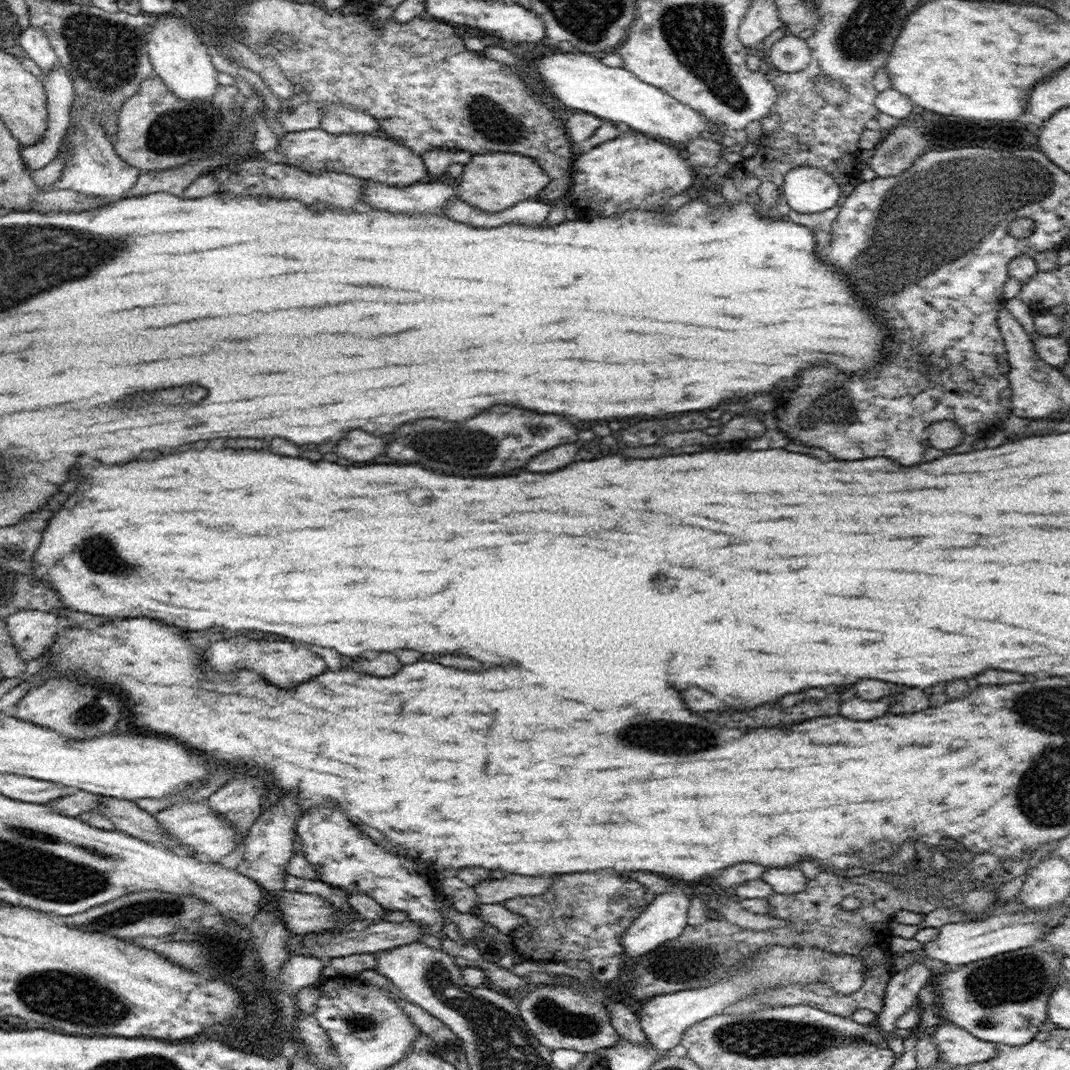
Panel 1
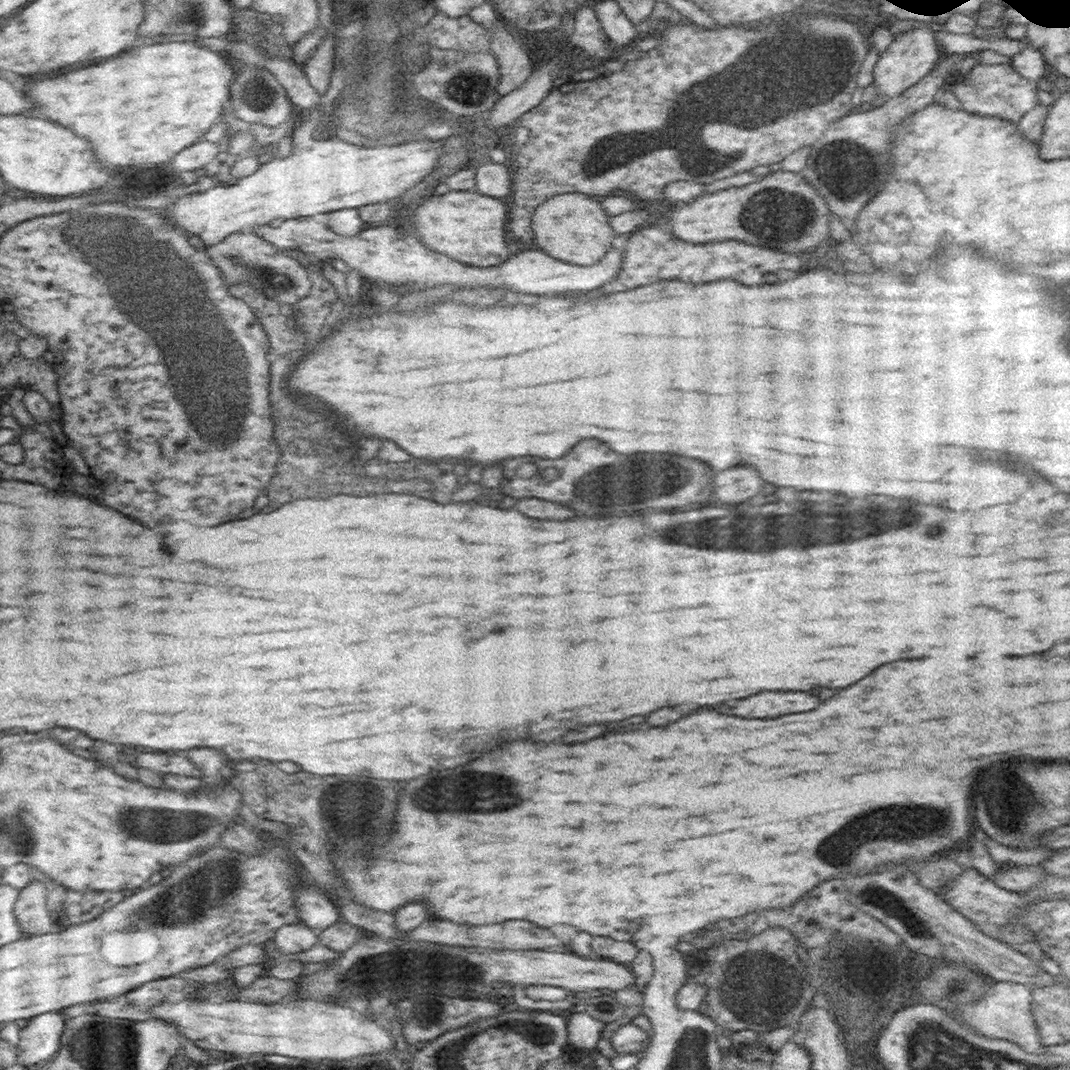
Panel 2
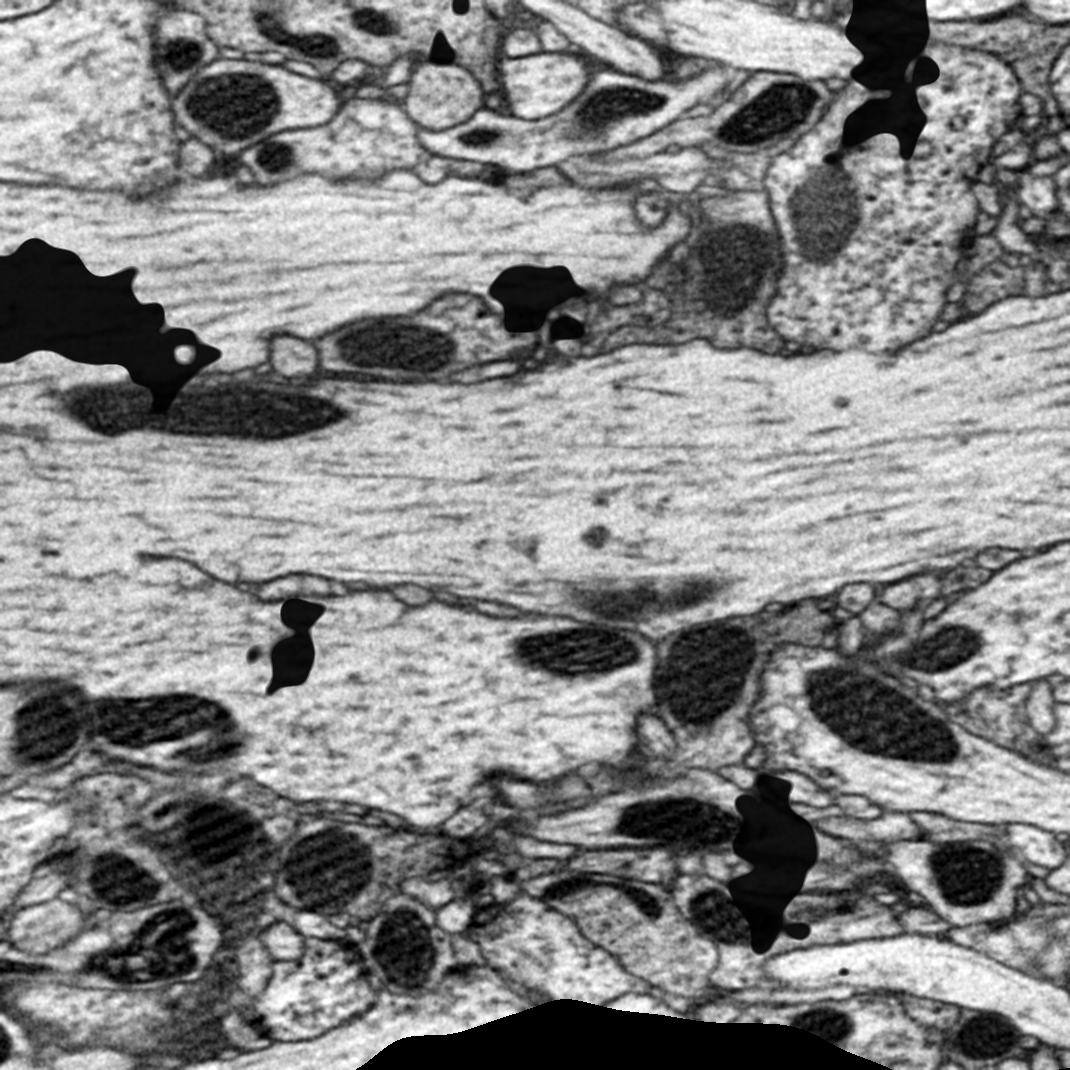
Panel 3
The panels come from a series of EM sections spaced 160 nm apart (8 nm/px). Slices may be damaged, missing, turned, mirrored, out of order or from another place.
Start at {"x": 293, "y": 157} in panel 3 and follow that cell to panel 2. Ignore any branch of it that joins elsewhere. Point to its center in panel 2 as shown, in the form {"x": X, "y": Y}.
{"x": 650, "y": 255}

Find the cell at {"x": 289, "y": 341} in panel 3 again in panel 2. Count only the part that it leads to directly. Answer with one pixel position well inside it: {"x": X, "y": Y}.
{"x": 739, "y": 483}

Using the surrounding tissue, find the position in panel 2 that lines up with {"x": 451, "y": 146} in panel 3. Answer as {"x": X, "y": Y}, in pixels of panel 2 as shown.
{"x": 572, "y": 281}

